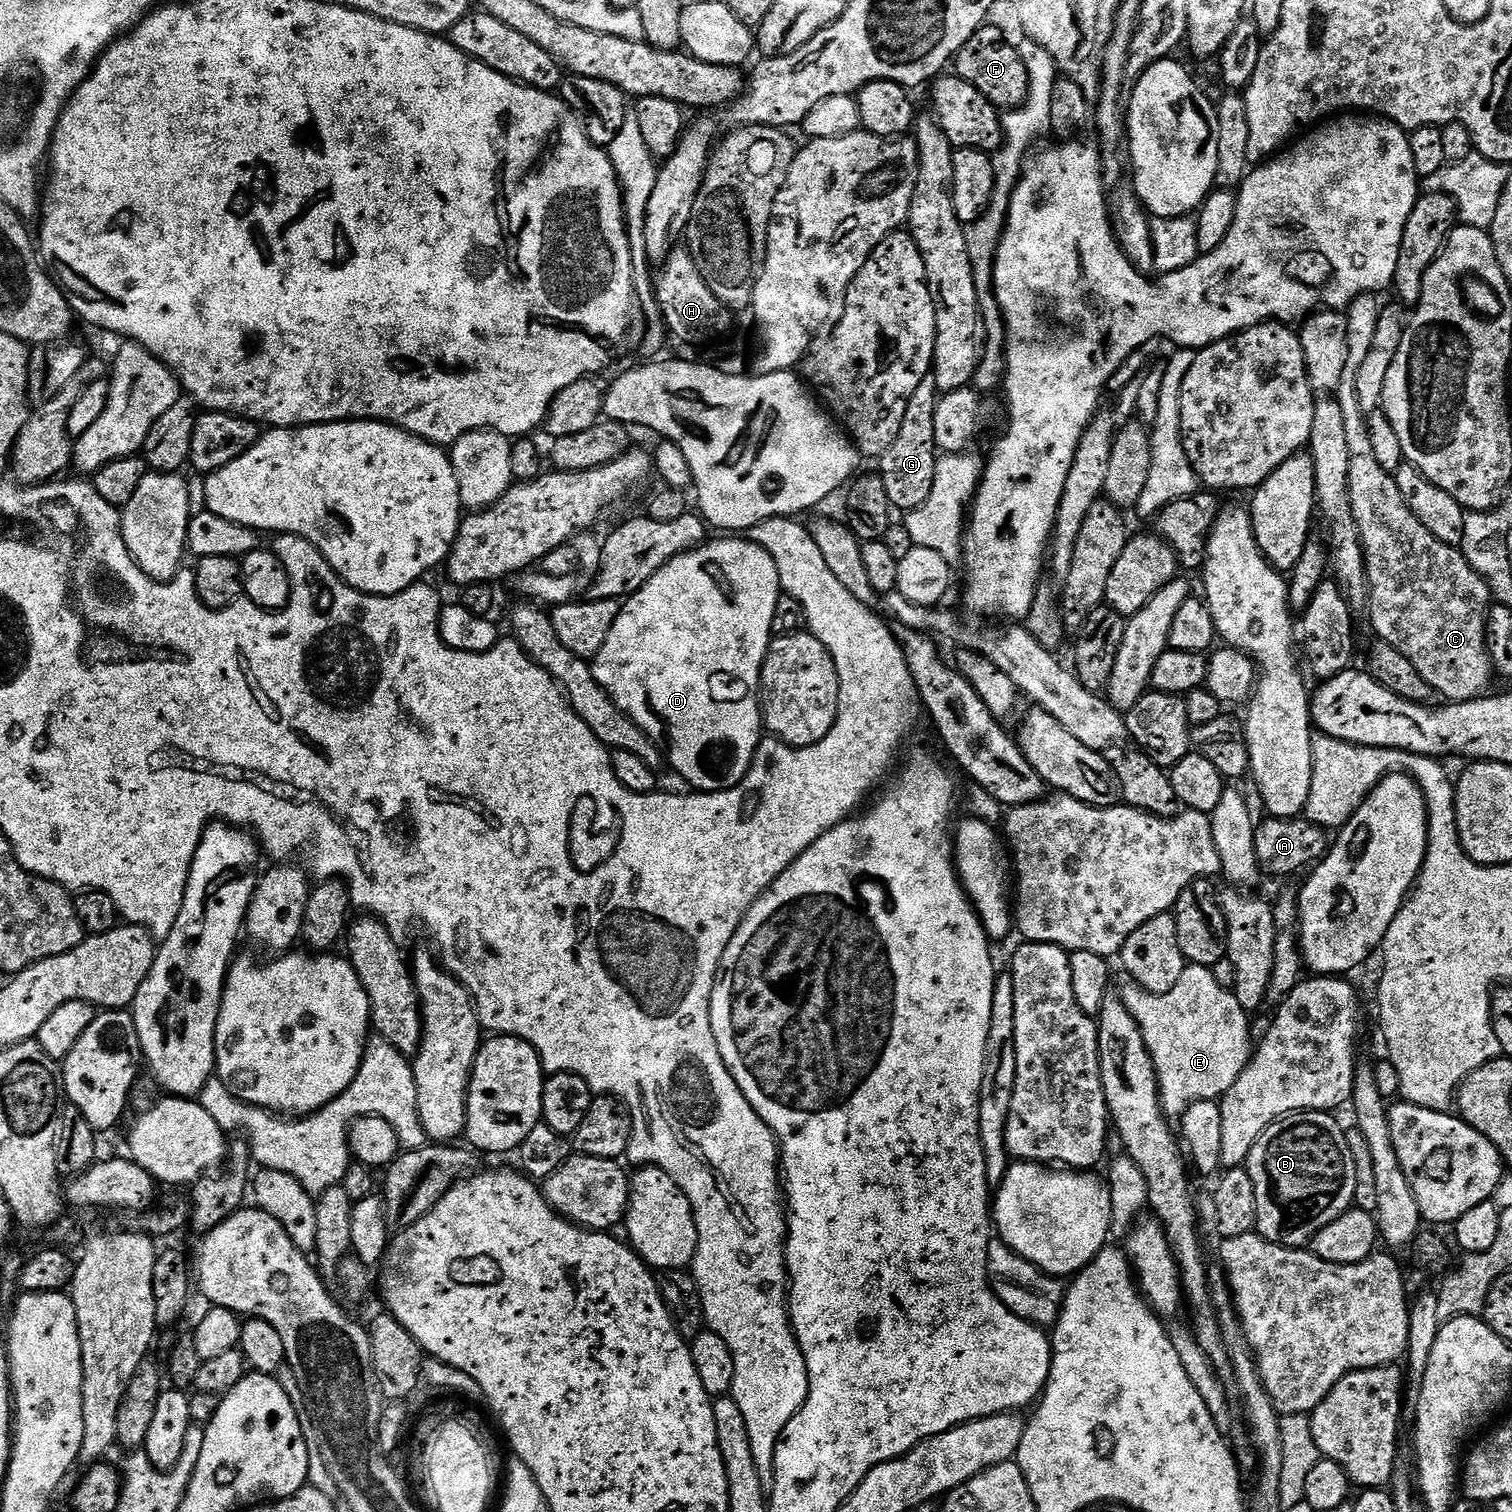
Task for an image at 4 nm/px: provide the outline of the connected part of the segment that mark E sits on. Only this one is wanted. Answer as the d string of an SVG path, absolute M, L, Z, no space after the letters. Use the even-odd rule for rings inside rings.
M1193 964L1185 967L1180 981L1166 993L1153 994L1135 990L1136 992L1128 992L1122 996L1122 1003L1136 1020L1144 1044L1148 1047L1148 1055L1152 1058L1152 1067L1156 1069L1163 1111L1169 1117L1173 1116L1172 1118L1187 1112L1188 1107L1196 1100L1219 1101L1244 1073L1244 1067L1254 1055L1254 1040L1252 1044L1252 1036L1248 1033L1249 1013L1241 997L1235 991L1227 992L1216 981L1214 973L1216 972L1211 967Z

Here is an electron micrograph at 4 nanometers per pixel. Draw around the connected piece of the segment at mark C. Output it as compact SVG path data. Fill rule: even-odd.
M1341 397L1339 399L1340 405L1342 406L1342 418L1343 418L1343 426L1344 432L1346 432L1346 440L1348 442L1348 496L1351 498L1351 512L1354 514L1354 518L1356 519L1356 525L1358 526L1358 530L1360 531L1360 543L1364 545L1364 566L1368 570L1368 591L1366 593L1367 603L1372 603L1372 628L1377 632L1379 639L1383 641L1383 643L1388 644L1392 647L1396 652L1399 652L1400 655L1404 656L1407 660L1411 662L1414 666L1414 670L1418 670L1418 674L1428 683L1429 689L1433 693L1441 692L1445 697L1443 698L1448 702L1455 702L1457 704L1461 704L1462 702L1466 702L1467 700L1479 700L1481 696L1485 695L1489 691L1488 683L1491 682L1492 676L1494 677L1494 669L1492 666L1492 659L1488 657L1488 610L1490 605L1493 603L1494 597L1492 597L1492 592L1488 587L1490 587L1489 581L1483 580L1481 576L1479 576L1476 571L1470 566L1470 562L1464 556L1463 551L1459 547L1453 546L1451 544L1443 544L1438 538L1434 538L1434 534L1430 534L1430 530L1426 530L1426 526L1422 526L1422 522L1418 519L1410 509L1408 509L1408 504L1404 501L1404 495L1402 494L1402 490L1396 484L1396 478L1393 473L1387 472L1383 470L1383 468L1379 465L1378 460L1374 457L1373 447L1370 446L1369 442L1369 432L1368 432L1368 424L1366 414L1361 410L1360 404L1356 398L1350 398L1350 400L1345 397Z

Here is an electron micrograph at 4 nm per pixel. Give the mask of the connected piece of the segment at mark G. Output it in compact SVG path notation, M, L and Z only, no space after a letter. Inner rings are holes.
M932 378L924 380L908 399L906 414L898 430L898 438L894 438L890 450L886 450L886 454L879 457L878 475L882 478L889 505L893 509L919 510L927 502L938 459L933 426L937 403L938 391L934 380Z

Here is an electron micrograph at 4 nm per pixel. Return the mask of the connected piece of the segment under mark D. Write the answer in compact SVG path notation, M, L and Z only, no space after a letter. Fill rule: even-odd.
M724 538L728 540L712 540L692 548L681 556L675 556L662 570L655 572L637 592L631 593L623 601L618 618L614 626L610 626L610 634L606 642L602 642L602 650L591 661L592 676L608 693L613 704L632 720L644 732L653 745L661 744L668 751L668 764L687 780L689 789L696 792L725 792L727 788L738 786L748 775L752 766L752 758L756 754L762 739L762 717L760 715L760 701L758 699L758 685L760 682L760 670L764 665L764 655L768 652L768 645L774 639L772 623L776 620L776 607L780 604L782 589L778 572L774 566L774 560L770 558L764 548L753 544L747 538ZM715 748L725 748L724 757L712 764L710 774L702 770L702 756L706 752L712 752Z

